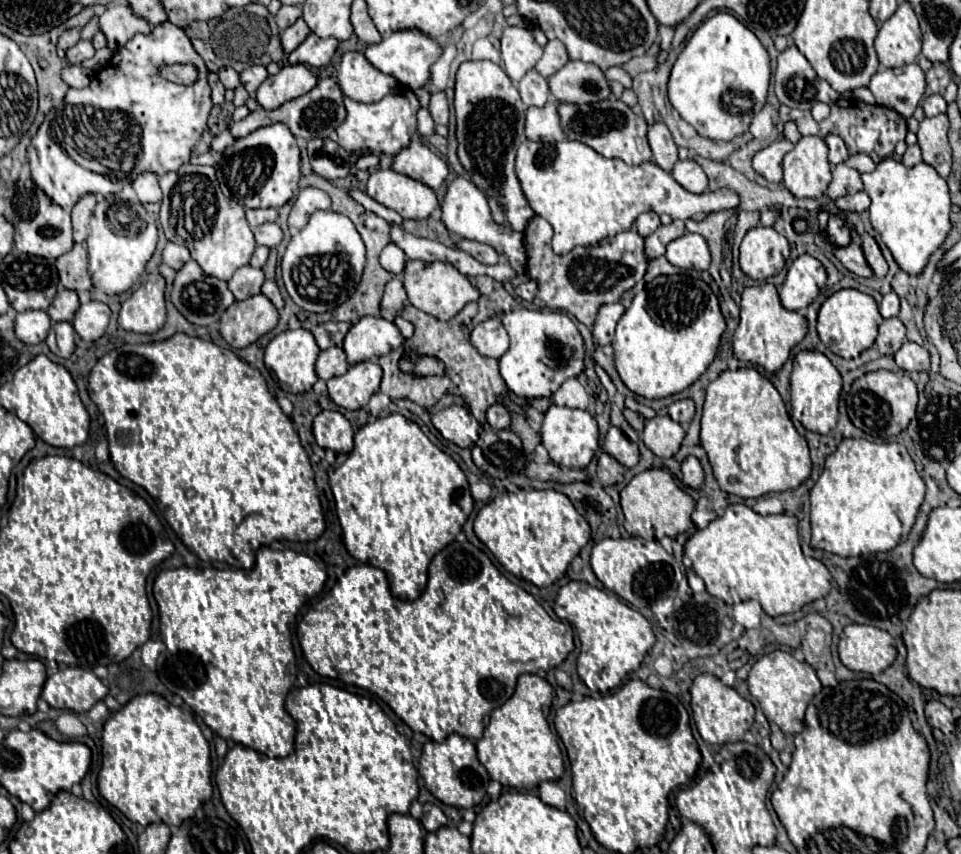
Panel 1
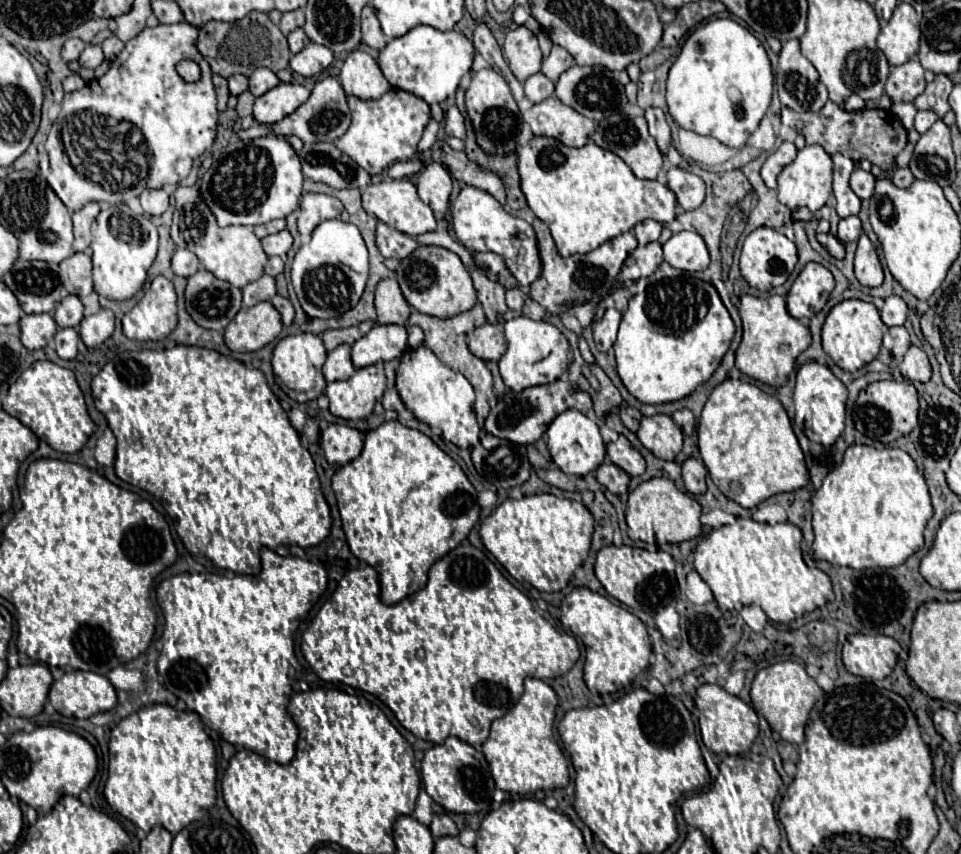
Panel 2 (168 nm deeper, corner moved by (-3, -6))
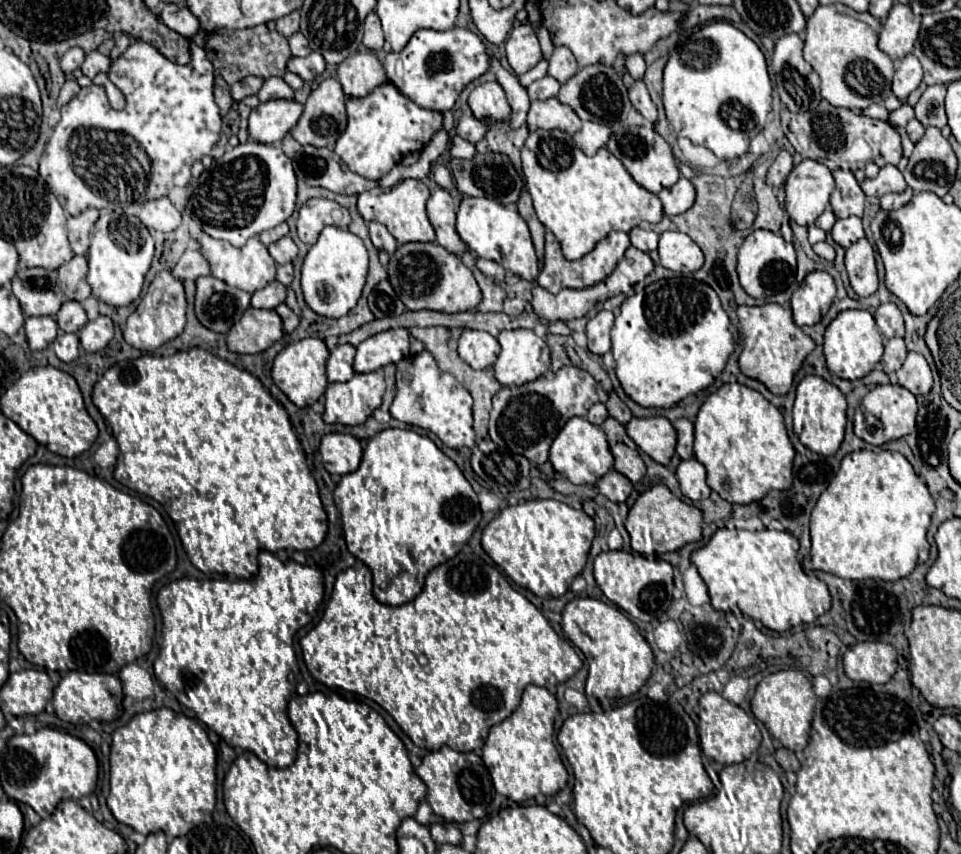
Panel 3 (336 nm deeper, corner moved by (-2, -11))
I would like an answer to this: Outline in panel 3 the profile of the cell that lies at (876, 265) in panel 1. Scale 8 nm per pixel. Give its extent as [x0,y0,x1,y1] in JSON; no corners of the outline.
[846,239,878,297]

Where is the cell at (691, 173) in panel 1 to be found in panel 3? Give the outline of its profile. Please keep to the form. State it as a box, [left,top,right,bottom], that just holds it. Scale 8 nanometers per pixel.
[658,177,694,215]

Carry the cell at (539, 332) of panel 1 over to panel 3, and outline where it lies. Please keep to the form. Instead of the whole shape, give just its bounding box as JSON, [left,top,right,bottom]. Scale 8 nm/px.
[494,329,550,385]

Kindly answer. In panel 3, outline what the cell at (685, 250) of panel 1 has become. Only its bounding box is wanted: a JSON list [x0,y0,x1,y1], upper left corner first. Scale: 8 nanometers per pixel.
[658,231,704,273]

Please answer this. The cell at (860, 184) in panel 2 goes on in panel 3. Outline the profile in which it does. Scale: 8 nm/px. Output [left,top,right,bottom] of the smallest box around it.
[862,165,908,197]

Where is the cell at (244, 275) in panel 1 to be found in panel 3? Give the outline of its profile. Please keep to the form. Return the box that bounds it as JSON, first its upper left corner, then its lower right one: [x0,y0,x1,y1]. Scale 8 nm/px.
[252,281,288,309]

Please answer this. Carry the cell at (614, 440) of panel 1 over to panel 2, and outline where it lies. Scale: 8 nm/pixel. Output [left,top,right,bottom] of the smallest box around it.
[607,436,645,476]

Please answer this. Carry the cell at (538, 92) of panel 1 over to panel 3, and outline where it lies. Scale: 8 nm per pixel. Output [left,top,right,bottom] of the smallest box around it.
[528,75,560,99]

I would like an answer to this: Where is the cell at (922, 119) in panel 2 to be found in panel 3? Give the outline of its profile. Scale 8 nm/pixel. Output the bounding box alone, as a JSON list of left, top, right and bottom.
[906,119,924,143]

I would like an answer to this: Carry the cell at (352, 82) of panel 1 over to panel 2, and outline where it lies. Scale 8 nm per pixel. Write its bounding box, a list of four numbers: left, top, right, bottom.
[341,50,391,100]

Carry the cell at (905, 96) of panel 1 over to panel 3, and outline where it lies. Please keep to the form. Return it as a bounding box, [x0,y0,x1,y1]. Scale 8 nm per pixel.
[892,53,922,101]

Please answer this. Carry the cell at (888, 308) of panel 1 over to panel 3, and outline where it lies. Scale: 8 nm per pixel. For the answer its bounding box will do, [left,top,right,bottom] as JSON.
[874,303,904,339]

